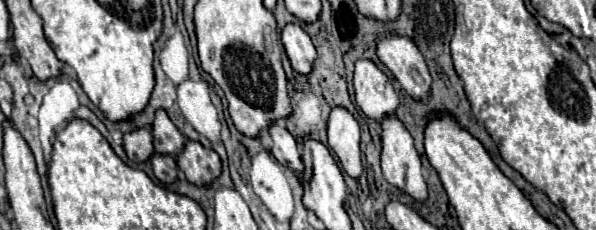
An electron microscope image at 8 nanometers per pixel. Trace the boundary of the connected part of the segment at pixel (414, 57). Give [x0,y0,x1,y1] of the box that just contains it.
[378,36,432,102]

